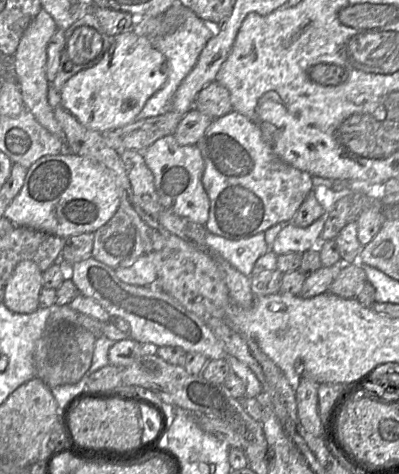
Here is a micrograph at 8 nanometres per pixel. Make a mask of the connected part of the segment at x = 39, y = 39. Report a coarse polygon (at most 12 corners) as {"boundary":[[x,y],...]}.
{"boundary":[[41,9],[13,60],[25,109],[65,141],[48,102],[47,47],[58,30]]}

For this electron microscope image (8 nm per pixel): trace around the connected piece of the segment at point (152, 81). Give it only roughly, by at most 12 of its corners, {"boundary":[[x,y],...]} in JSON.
{"boundary":[[129,30],[60,92],[88,129],[135,121],[165,84],[155,42]]}

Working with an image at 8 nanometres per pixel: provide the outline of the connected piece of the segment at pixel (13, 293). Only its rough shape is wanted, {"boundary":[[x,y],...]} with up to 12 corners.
{"boundary":[[31,260],[18,263],[4,290],[15,313],[39,306],[43,272]]}

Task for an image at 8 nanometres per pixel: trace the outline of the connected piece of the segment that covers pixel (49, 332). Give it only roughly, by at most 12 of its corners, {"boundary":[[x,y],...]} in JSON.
{"boundary":[[47,327],[35,345],[36,377],[78,383],[91,367],[94,334]]}

